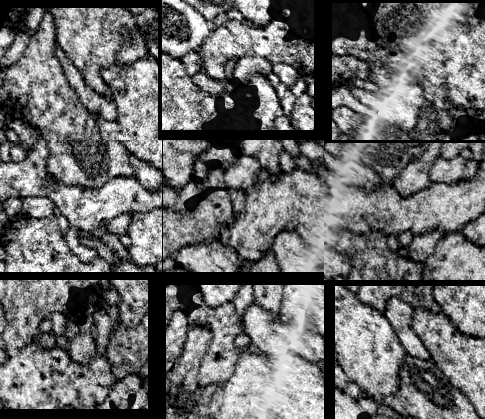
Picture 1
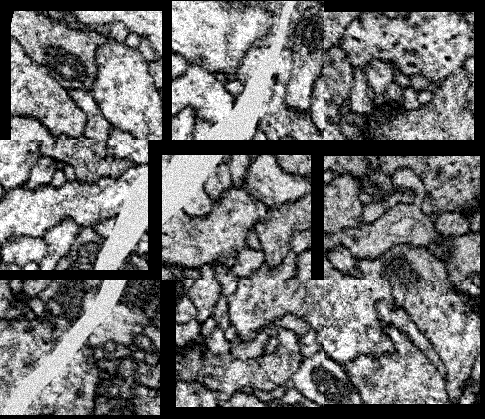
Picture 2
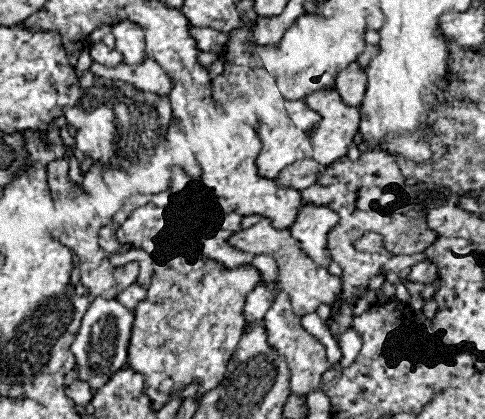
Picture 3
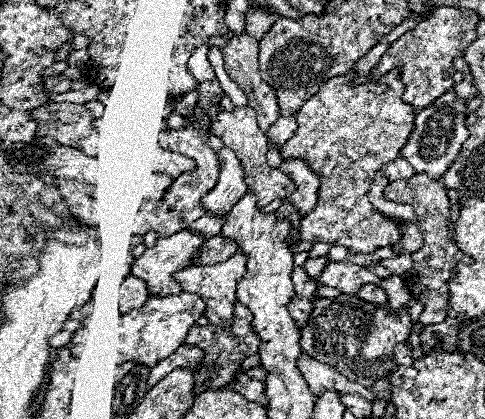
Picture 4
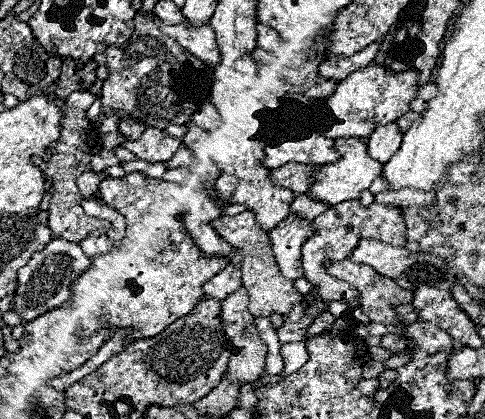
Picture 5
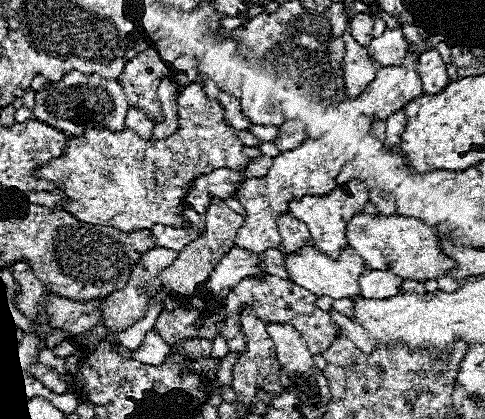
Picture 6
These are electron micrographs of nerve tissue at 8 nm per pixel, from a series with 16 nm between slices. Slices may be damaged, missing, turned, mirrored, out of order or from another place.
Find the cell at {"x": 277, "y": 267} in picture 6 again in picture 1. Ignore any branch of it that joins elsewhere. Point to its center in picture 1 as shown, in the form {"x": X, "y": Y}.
{"x": 244, "y": 298}

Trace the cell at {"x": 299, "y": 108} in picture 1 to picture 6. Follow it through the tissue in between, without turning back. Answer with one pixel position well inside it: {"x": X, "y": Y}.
{"x": 260, "y": 104}

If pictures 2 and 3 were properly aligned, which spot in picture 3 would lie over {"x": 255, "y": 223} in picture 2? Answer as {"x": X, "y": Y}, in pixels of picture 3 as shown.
{"x": 271, "y": 217}

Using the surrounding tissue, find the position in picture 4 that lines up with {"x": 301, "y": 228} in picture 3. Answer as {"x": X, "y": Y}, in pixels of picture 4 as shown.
{"x": 235, "y": 193}

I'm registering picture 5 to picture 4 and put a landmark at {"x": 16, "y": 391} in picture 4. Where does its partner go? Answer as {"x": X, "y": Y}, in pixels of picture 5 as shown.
{"x": 473, "y": 41}

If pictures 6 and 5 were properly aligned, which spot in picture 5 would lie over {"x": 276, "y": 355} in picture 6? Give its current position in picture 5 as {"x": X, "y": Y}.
{"x": 379, "y": 272}

